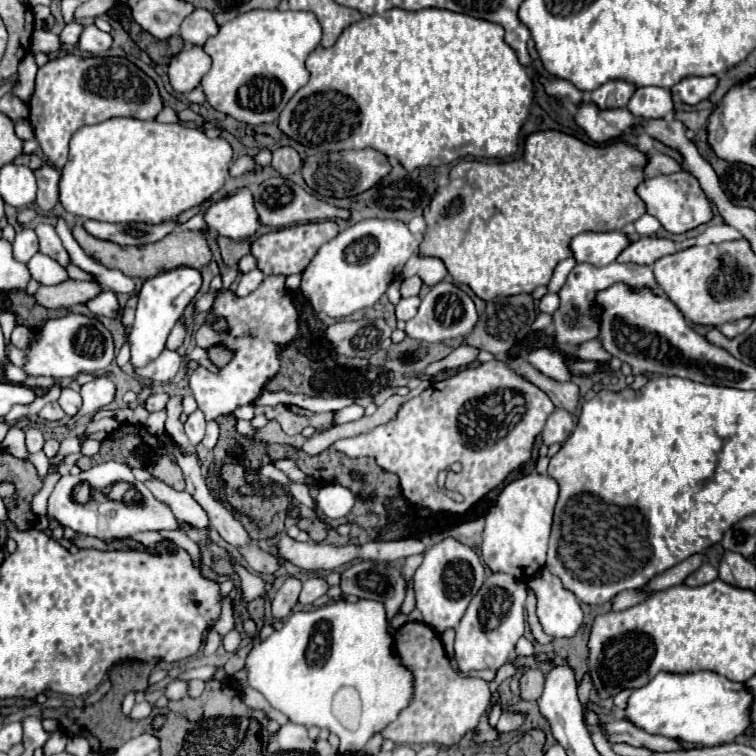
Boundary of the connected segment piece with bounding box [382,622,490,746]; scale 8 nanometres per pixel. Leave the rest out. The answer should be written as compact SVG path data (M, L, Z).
M406 622L394 636L396 652L402 656L404 664L412 668L416 676L414 700L400 716L384 728L382 736L406 746L438 744L452 746L472 728L476 728L482 712L490 704L490 688L482 678L464 678L452 668L450 658L444 652L440 634L422 622Z

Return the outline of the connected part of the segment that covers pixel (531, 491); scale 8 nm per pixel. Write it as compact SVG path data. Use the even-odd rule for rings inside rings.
M526 474L504 486L496 506L486 514L480 546L482 560L492 572L506 572L528 582L540 568L544 568L556 500L558 484L550 476Z

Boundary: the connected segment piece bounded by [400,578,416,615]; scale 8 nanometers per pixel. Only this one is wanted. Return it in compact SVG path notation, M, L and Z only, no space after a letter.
M411 578L410 582L407 585L406 597L404 602L400 607L400 611L406 615L408 615L415 608L415 594L413 588L413 578Z

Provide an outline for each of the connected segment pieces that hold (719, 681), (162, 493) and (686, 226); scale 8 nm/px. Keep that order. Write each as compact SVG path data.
M660 672L644 688L632 692L626 718L650 732L676 738L690 746L718 746L736 742L752 726L752 692L742 682L732 682L716 672L670 674Z
M152 480L152 482L146 482L146 486L150 488L150 492L154 494L156 500L164 502L170 506L172 514L182 520L182 522L188 522L192 524L194 528L200 528L200 530L210 530L210 518L206 514L206 510L186 492L176 492L174 488L170 488L168 484L160 482L160 480Z
M680 170L676 174L660 174L660 176L654 176L654 178L646 178L638 184L636 194L644 200L648 214L658 218L660 224L668 232L674 232L674 234L688 232L692 228L696 228L698 224L704 224L712 218L710 200L702 192L698 180L686 170Z

